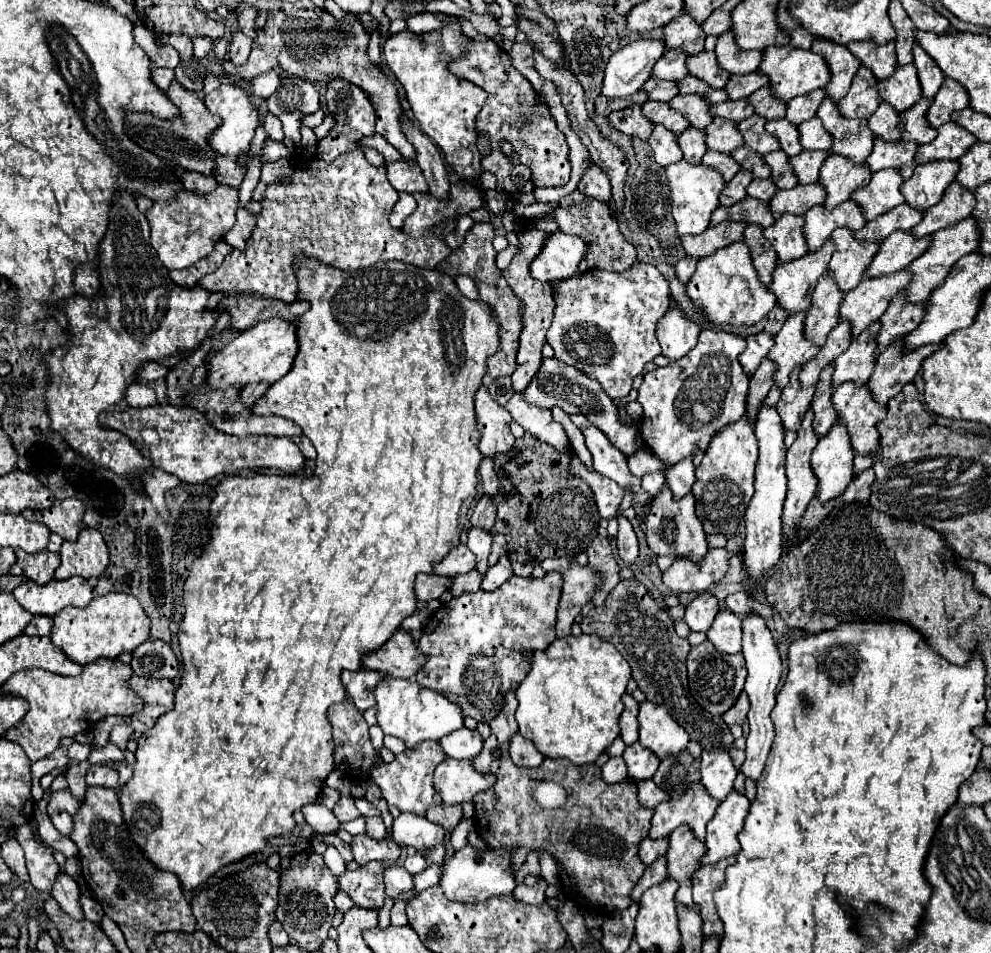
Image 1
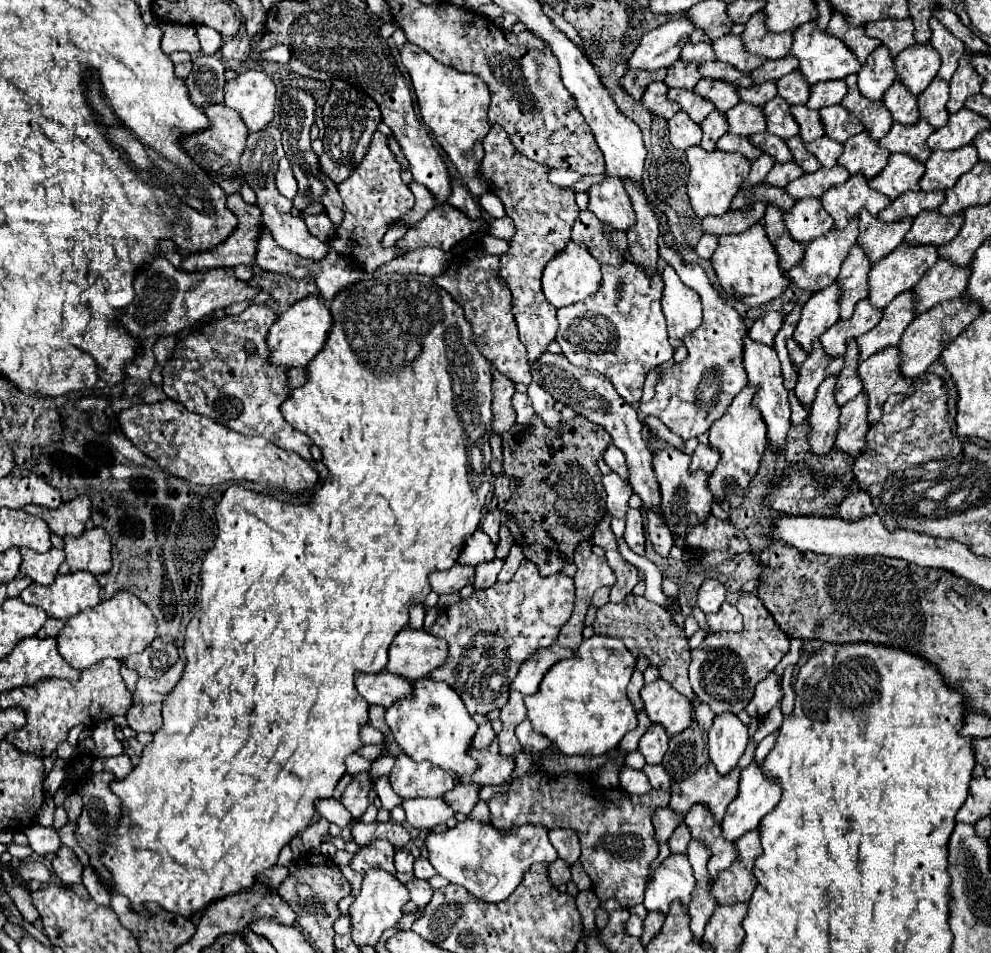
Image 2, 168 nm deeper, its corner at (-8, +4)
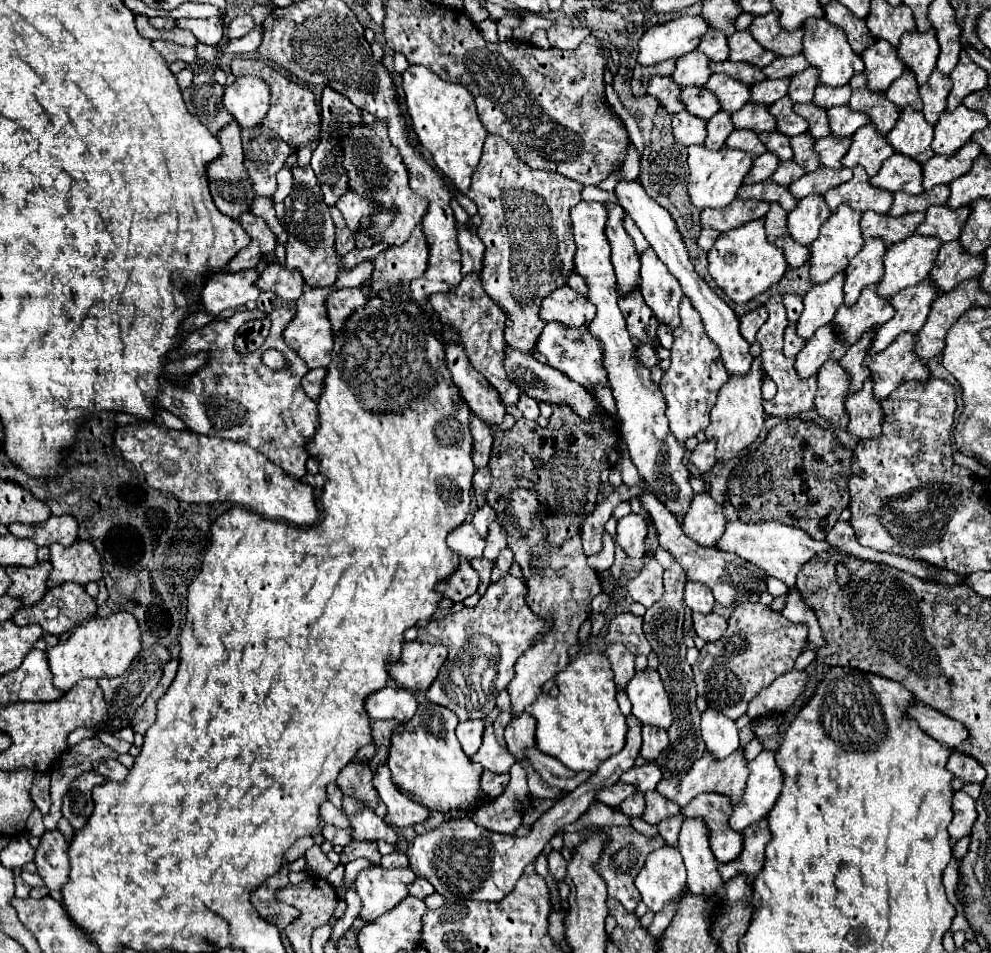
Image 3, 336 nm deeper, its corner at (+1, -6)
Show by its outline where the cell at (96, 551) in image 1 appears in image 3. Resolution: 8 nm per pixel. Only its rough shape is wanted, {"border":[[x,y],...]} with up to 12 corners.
{"border":[[87,540],[53,544],[53,586],[101,578],[101,558]]}

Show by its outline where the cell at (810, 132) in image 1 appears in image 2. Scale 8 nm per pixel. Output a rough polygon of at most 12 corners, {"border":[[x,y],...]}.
{"border":[[840,104],[822,108],[826,136],[846,142],[864,130]]}

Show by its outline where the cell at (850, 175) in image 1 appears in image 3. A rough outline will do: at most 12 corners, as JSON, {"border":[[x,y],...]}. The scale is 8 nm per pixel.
{"border":[[873,126],[853,134],[841,162],[863,166],[869,176],[893,154]]}

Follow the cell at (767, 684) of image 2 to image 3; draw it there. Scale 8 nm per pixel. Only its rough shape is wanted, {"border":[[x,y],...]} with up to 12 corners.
{"border":[[807,674],[779,676],[749,702],[751,720],[785,712],[803,692]]}

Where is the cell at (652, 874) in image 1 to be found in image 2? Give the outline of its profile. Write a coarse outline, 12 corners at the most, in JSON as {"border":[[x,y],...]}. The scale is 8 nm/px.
{"border":[[686,824],[674,830],[670,836],[670,852],[686,852],[690,830]]}

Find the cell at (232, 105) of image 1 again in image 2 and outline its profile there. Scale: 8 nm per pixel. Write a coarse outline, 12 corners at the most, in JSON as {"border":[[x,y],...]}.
{"border":[[246,70],[224,88],[250,132],[274,118],[276,86]]}

